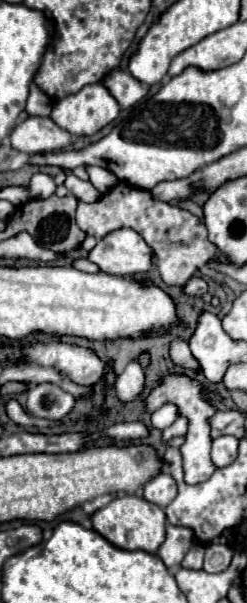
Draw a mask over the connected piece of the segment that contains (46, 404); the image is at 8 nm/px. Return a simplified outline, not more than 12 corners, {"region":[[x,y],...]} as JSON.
{"region":[[59,385],[29,387],[27,411],[57,421],[71,411]]}

